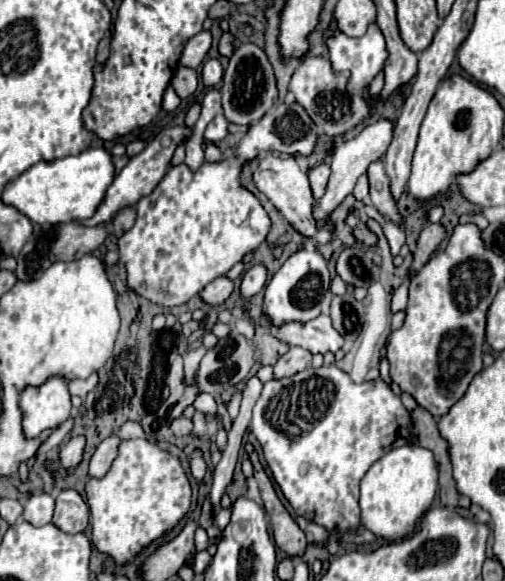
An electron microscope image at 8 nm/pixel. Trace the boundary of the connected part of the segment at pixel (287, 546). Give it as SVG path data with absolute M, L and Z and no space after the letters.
M246 445L246 451L248 451L248 455L250 455L252 463L254 463L254 477L256 477L258 487L260 487L264 509L270 515L276 545L288 555L302 555L306 545L308 545L306 533L296 525L296 521L290 517L290 513L282 505L282 501L278 499L270 477L264 473L264 469L262 469L256 453L254 453L254 447Z

